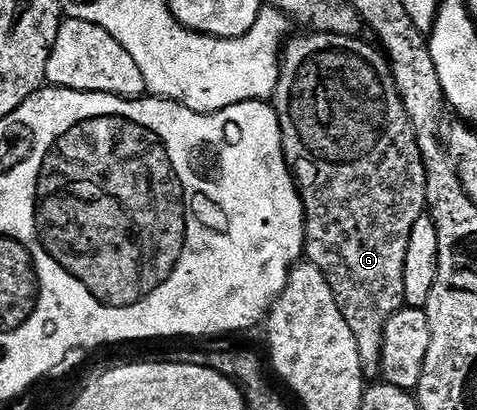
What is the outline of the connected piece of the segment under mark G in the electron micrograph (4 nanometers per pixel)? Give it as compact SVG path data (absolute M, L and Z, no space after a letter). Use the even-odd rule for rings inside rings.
M320 33L301 34L305 35L294 34L283 48L277 92L273 94L271 103L277 109L285 159L289 162L297 190L301 192L301 204L305 210L304 258L315 264L327 277L327 285L331 285L331 293L335 293L339 313L343 313L352 335L355 336L355 345L359 348L359 361L366 380L373 381L381 373L383 329L387 325L387 321L391 321L393 314L405 306L403 264L407 261L407 241L411 241L411 228L415 226L415 221L419 221L419 217L426 214L427 211L425 206L427 173L423 165L423 157L419 153L419 141L415 135L415 129L409 120L407 109L393 80L389 61L384 54L372 42L364 43L364 38L361 37L322 35Z

